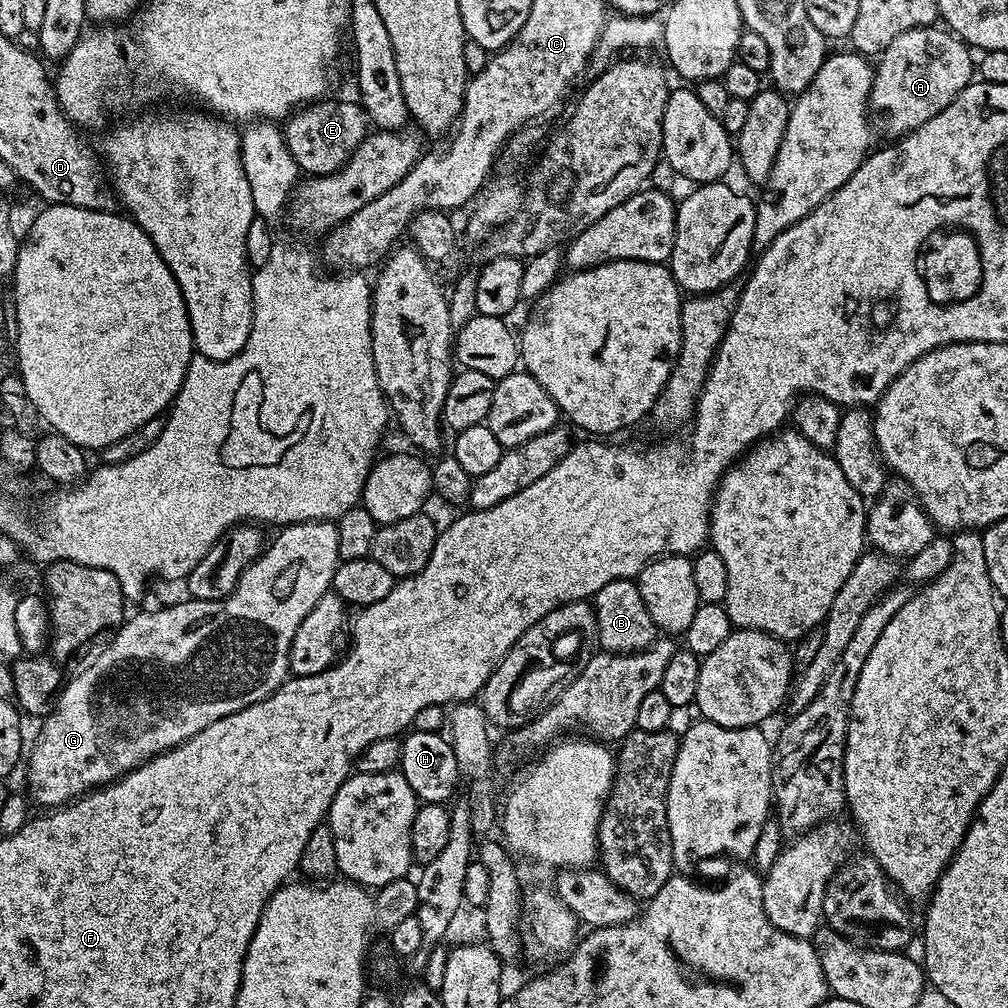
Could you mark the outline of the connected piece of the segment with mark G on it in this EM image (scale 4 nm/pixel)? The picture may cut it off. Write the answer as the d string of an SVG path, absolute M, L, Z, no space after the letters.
M307 520L304 524L289 524L287 526L281 527L280 532L276 536L276 541L269 543L265 547L264 551L260 553L260 557L249 564L247 570L240 575L240 581L236 583L236 588L232 591L232 595L228 596L225 600L193 600L191 598L184 598L181 604L172 604L169 608L160 608L157 612L140 612L136 617L125 619L124 623L119 625L116 637L109 642L108 648L104 648L96 656L96 661L93 662L89 668L84 668L72 681L65 683L61 687L54 703L52 706L52 711L48 713L47 716L43 717L42 723L44 724L40 728L40 733L36 736L36 745L32 748L32 753L27 753L26 764L28 760L28 784L32 787L32 792L30 791L30 796L33 801L36 800L40 804L45 804L43 807L45 809L51 810L54 808L59 808L61 804L67 804L70 800L75 800L76 797L84 795L85 792L93 791L97 788L103 788L106 784L111 784L114 780L119 780L120 777L124 776L128 772L133 772L135 768L141 768L145 762L148 760L153 760L156 756L161 756L163 752L169 752L171 748L177 748L182 742L186 742L190 738L194 738L194 734L198 734L202 730L206 730L206 726L210 726L214 722L218 722L218 718L226 718L230 714L234 714L238 710L243 708L248 708L251 704L256 704L260 700L264 700L266 697L271 696L285 680L289 679L290 673L288 670L288 659L290 658L290 646L294 642L294 634L298 634L298 626L302 626L302 618L306 618L306 614L310 614L310 610L314 610L314 606L318 602L318 598L322 598L332 586L332 579L336 573L336 565L341 563L340 555L338 554L338 530L336 529L335 523L331 520Z

